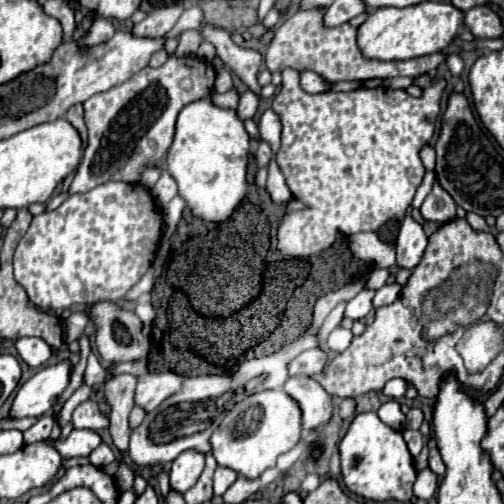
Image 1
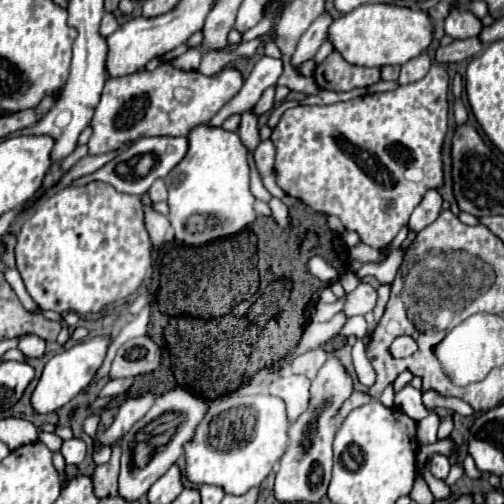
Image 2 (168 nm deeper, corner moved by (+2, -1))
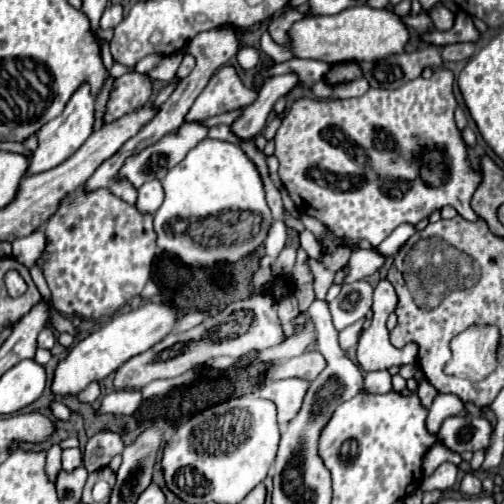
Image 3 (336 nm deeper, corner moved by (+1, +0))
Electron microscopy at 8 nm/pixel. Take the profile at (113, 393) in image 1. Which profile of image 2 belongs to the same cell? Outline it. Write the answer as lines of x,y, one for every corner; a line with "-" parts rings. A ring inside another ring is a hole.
113,446
113,456
105,466
97,466
91,474
93,478
93,492
97,498
117,496
117,478
119,478
119,446

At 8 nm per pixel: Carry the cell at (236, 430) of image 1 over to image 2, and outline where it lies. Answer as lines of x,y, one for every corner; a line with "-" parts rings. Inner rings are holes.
231,394
209,404
205,418
199,422
195,436
185,444
183,476
193,488
203,484
219,486
225,494
241,496
249,488
259,486
273,464
287,450
289,420
285,402
271,394

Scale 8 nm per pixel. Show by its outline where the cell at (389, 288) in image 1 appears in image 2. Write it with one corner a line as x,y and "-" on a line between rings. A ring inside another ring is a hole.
361,282
353,292
347,292
345,294
345,304
343,304
343,314
347,318
351,316
357,316
357,314
367,314
369,310
373,310
377,302
377,292
371,284
367,282

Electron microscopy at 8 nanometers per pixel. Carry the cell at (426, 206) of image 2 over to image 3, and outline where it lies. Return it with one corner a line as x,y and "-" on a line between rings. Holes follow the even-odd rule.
404,223
404,225
400,225
398,229
394,229
394,233
392,233
386,241
382,241
382,245
378,245
378,251
390,257
390,255
394,255
414,233
416,233
416,227
414,227
412,223

